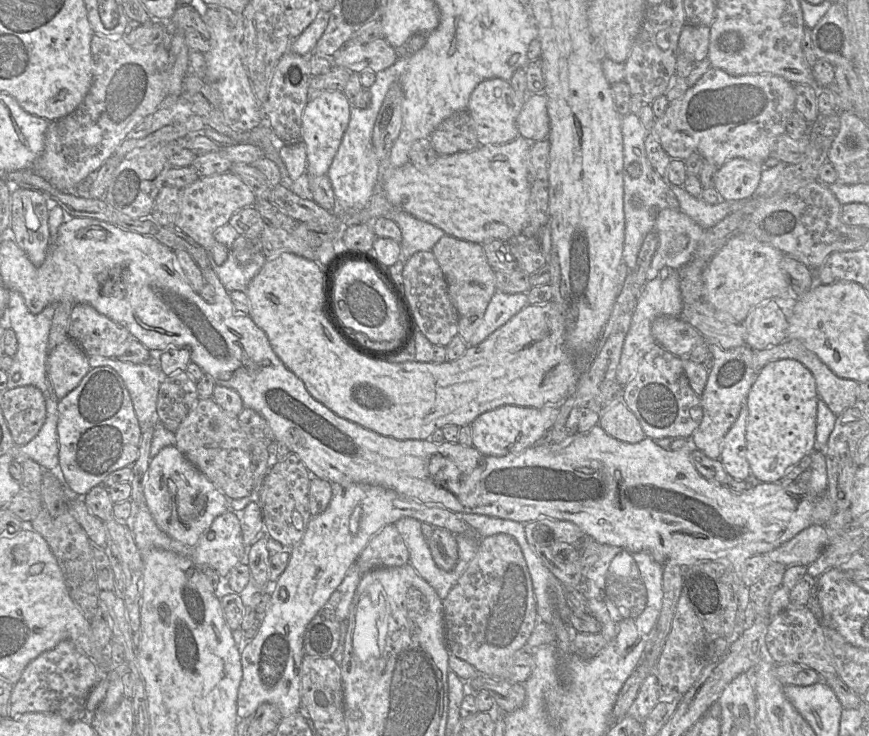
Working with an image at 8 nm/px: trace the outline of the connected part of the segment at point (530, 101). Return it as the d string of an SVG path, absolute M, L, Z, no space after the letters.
M544 93L528 94L517 119L519 135L529 141L546 139L550 132L547 99Z

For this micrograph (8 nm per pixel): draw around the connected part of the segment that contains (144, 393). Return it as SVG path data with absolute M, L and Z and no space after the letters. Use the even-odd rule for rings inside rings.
M89 356L91 368L108 366L122 378L130 395L142 433L158 422L156 405L160 385L164 379L156 362L133 364L102 356Z

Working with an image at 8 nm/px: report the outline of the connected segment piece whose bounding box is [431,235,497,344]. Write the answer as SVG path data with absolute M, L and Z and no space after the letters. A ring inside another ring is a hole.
M444 235L431 252L443 272L451 301L458 313L458 336L468 344L479 328L488 304L497 290L495 271L488 264L482 244Z

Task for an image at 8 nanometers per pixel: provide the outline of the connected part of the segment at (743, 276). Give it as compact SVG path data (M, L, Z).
M739 233L729 239L707 263L704 272L704 299L717 310L731 315L742 323L748 313L760 302L773 299L780 308L789 312L795 303L781 267L784 254L770 244L759 241L751 234Z

